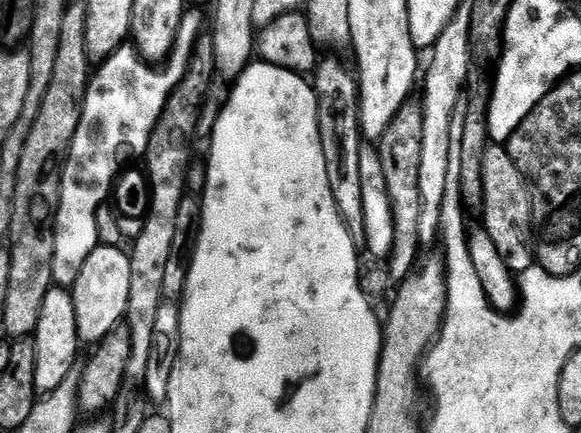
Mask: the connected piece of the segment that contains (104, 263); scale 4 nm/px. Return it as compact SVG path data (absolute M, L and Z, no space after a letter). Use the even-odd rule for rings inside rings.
M101 245L86 257L86 265L82 265L78 281L70 288L81 344L99 345L115 327L125 322L130 305L131 280L132 257L124 247Z

